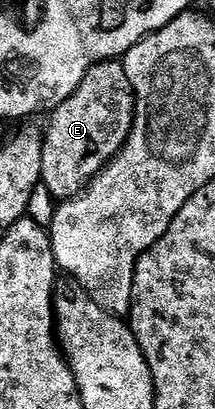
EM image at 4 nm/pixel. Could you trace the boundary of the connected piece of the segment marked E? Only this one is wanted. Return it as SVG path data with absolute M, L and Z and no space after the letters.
M120 60L100 61L87 75L83 83L48 118L49 126L43 129L43 171L41 184L51 191L58 202L68 201L84 193L95 177L105 170L106 165L117 156L127 143L133 126L133 88L127 79L127 71Z

